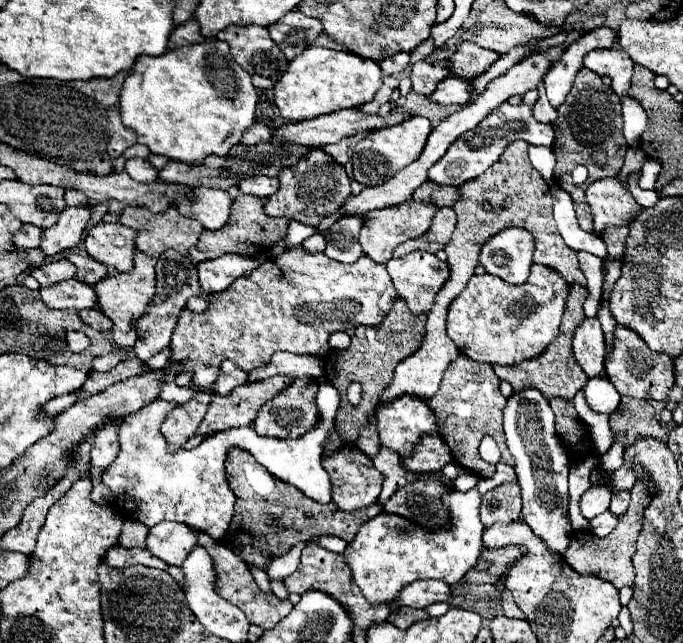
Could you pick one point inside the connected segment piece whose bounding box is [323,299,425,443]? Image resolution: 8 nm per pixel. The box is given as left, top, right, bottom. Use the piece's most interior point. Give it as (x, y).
(374, 352)

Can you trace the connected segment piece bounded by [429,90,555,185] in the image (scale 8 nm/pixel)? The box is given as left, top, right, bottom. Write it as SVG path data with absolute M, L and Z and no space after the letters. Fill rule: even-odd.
M530 90L524 94L522 102L517 107L503 103L497 111L493 111L493 115L489 115L489 119L485 119L485 123L479 123L479 127L461 135L461 139L457 139L449 147L449 151L443 155L443 159L437 161L429 169L429 181L445 183L445 185L461 185L473 177L479 177L501 157L501 153L507 149L509 143L523 139L525 143L531 145L529 147L529 159L531 159L533 167L539 171L539 175L545 177L547 185L553 185L553 167L555 167L555 155L551 149L553 127L547 123L539 123L533 117L533 105L535 105L537 97L537 90ZM533 145L545 145L545 147L533 147Z

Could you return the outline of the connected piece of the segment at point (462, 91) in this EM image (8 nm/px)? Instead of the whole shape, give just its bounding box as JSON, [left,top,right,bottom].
[429,75,473,107]

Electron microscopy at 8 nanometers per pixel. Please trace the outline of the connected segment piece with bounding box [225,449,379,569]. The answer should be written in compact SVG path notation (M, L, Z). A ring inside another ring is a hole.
M233 449L225 461L227 481L231 491L235 493L235 517L227 531L227 537L235 537L233 541L225 541L229 549L239 545L239 557L245 563L255 563L265 569L267 561L273 555L287 553L295 543L305 541L303 537L321 537L321 535L335 535L339 539L351 541L359 527L373 519L379 513L379 505L371 505L361 509L359 513L345 513L345 511L331 511L327 505L321 505L307 495L303 495L297 487L283 483L275 475L271 475L265 467L261 467L249 453Z

